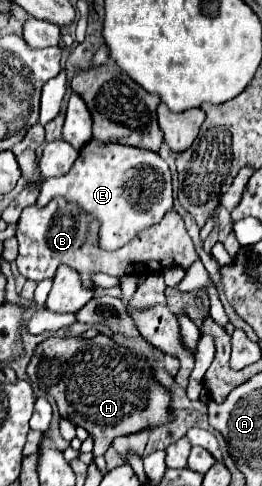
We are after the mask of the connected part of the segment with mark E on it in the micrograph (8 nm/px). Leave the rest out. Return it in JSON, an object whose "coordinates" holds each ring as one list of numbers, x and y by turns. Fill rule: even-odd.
{"coordinates":[[91,139,81,151,71,167,71,171,57,179,45,179,37,197,37,207,45,207,53,197,65,197,69,203,77,205,83,213,91,215,99,223,99,239,97,245,105,251,115,251,127,245,141,231,159,223,173,209,173,189,171,189,171,171,169,165,161,159,159,153,149,149,139,149,121,143,101,143]]}

